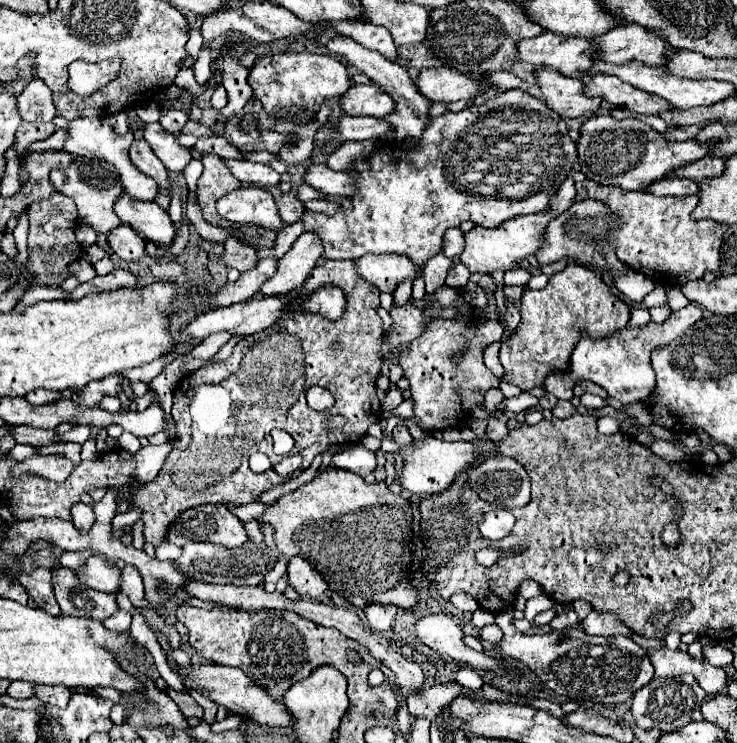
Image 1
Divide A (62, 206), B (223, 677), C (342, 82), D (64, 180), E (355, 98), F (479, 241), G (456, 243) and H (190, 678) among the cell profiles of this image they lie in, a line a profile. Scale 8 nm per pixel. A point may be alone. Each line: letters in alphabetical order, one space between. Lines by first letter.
A
B H
C
D
E
F
G

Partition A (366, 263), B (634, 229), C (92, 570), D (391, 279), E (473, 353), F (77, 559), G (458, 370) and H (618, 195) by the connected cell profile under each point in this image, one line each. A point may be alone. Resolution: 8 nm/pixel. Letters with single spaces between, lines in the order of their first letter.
A D
B H
C
E G
F

